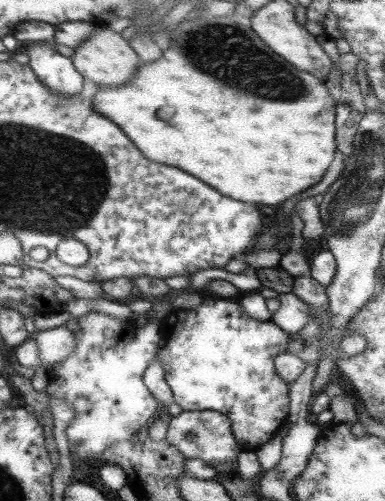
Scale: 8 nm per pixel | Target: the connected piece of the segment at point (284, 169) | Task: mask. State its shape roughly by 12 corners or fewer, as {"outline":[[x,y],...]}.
{"outline":[[191,16],[91,108],[243,203],[321,181],[335,95]]}

